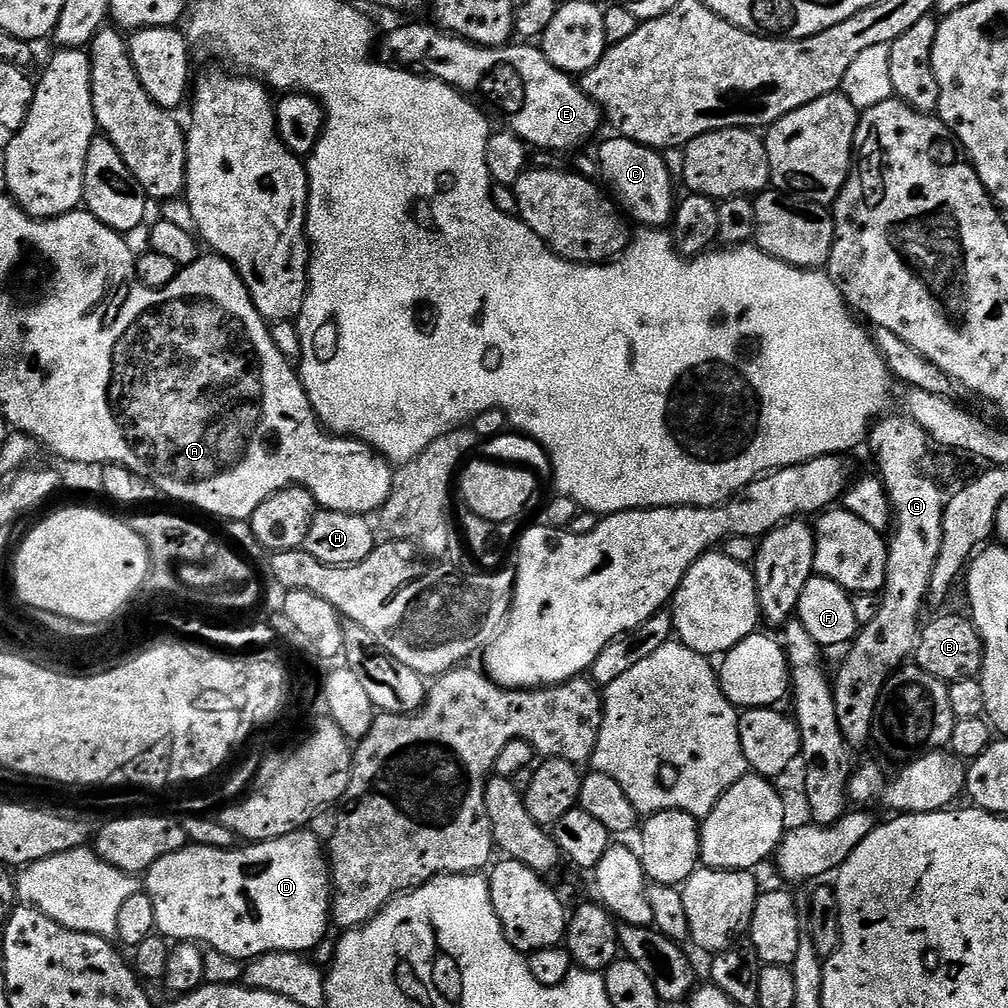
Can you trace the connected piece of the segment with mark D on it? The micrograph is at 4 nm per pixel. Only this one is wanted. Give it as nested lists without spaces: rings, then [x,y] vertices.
[[[310,830],[291,832],[282,838],[252,842],[247,846],[231,848],[211,848],[201,844],[189,843],[187,847],[176,853],[166,854],[158,858],[146,871],[146,891],[150,902],[154,902],[154,922],[159,935],[169,936],[172,942],[195,942],[207,946],[213,952],[221,952],[231,960],[247,962],[256,956],[271,952],[298,952],[308,954],[312,948],[318,946],[321,939],[329,935],[330,913],[332,910],[332,877],[330,875],[330,860],[326,855],[326,848],[322,841]]]

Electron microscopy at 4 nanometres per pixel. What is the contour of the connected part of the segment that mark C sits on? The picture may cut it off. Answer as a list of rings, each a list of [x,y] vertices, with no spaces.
[[[612,136],[604,141],[596,159],[599,177],[611,197],[617,202],[621,211],[631,220],[640,223],[641,227],[665,227],[670,221],[676,205],[672,192],[672,176],[663,155],[653,148],[642,146],[632,139]]]

